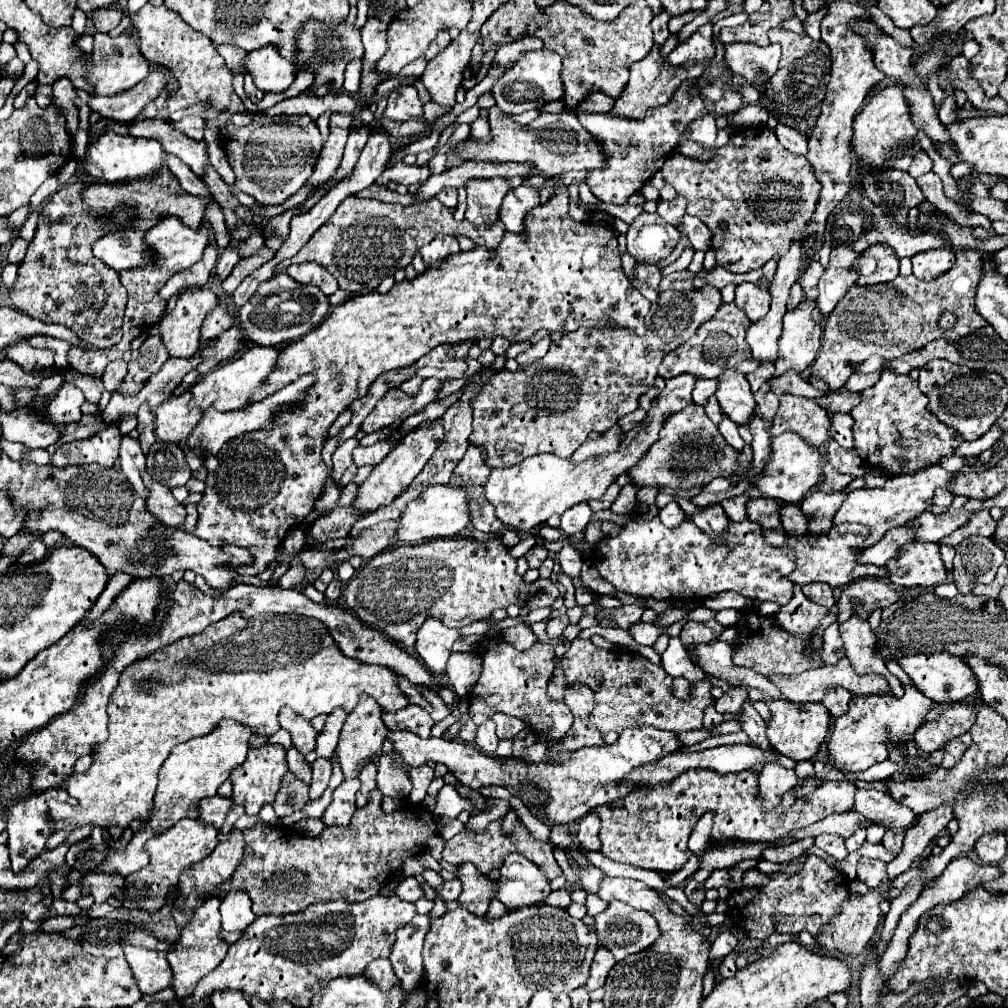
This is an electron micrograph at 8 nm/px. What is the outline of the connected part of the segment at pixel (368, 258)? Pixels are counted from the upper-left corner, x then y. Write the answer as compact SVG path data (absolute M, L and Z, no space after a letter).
M349 196L337 208L331 220L323 224L289 262L317 262L337 278L341 290L347 290L351 294L367 294L377 288L383 278L407 268L419 248L423 244L429 244L439 232L457 236L466 235L467 231L476 229L479 236L475 245L485 246L493 258L495 248L505 234L505 226L501 220L498 219L492 226L471 227L467 220L457 222L453 216L454 211L455 208L452 210L443 206L437 198L431 198L431 202L401 206Z

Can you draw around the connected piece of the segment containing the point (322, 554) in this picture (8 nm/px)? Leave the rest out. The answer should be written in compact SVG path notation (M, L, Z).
M303 550L299 560L305 566L305 580L311 584L313 578L317 578L325 568L333 568L333 564L327 560L331 552L329 550Z

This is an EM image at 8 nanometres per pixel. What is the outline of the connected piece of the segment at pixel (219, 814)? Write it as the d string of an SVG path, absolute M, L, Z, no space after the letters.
M221 796L203 798L203 802L199 802L199 816L195 820L203 822L207 826L211 824L219 830L225 822L229 806L231 806L231 798L221 798Z

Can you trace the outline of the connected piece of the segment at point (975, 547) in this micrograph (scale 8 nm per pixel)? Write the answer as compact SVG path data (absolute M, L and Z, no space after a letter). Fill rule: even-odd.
M967 538L955 548L953 578L959 592L967 594L975 584L987 584L993 580L997 568L1005 560L1003 550L991 542L991 538Z

